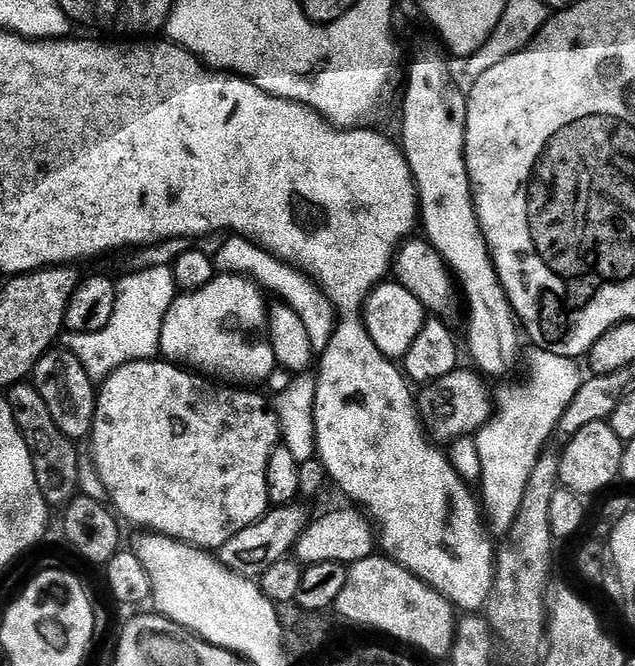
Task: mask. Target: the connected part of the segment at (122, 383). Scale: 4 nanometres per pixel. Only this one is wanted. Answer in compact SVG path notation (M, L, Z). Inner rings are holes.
M163 359L135 360L126 366L118 366L114 374L110 374L99 385L96 394L96 413L92 419L90 433L90 445L92 444L92 464L96 467L96 476L100 479L102 487L108 491L107 499L121 521L129 520L137 524L137 529L157 532L163 536L169 536L175 540L181 540L187 544L193 544L195 548L205 550L218 550L238 530L246 530L254 522L264 517L269 511L268 483L266 482L266 462L270 462L270 450L281 443L280 423L276 417L275 407L268 404L259 396L259 391L245 390L240 386L225 386L220 382L213 382L191 370L185 370Z

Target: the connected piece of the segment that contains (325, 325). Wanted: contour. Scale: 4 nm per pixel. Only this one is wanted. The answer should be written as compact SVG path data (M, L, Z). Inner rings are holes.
M229 235L226 246L214 257L217 273L225 276L246 276L260 285L265 293L276 295L275 299L281 304L290 306L298 318L306 325L310 333L310 342L317 350L323 350L336 333L338 313L330 298L321 290L320 285L312 277L295 268L293 264L286 264L276 256L271 256L266 250L256 247L252 241L244 236Z

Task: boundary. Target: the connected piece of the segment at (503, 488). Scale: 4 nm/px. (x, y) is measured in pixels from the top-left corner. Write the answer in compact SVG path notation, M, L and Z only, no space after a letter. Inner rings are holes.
M537 347L531 351L528 356L528 377L524 384L510 389L501 400L499 397L492 419L474 433L478 459L482 462L478 496L487 523L493 529L511 529L518 518L522 494L526 494L534 462L538 462L540 455L549 447L548 439L553 439L562 414L566 414L566 406L574 402L582 383L580 368L576 365L579 363L573 357L550 354Z

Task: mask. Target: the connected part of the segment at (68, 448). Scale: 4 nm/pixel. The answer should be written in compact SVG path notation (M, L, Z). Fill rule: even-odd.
M35 383L14 384L7 389L6 395L14 414L14 422L30 450L30 458L34 462L34 478L38 478L38 490L42 490L42 498L49 509L63 509L81 491L77 441L58 430L58 422L54 422L54 414L50 414L50 406L46 406L42 394L38 394Z

